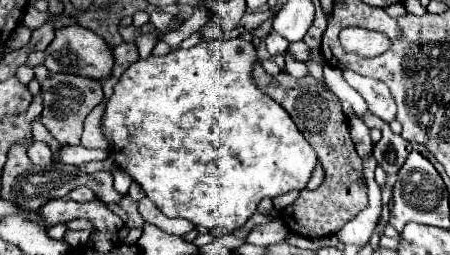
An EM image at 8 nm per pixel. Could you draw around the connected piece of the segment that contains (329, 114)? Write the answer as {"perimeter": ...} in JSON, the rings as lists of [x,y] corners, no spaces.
{"perimeter":[[[255,63],[253,69],[255,85],[267,93],[273,101],[283,105],[283,109],[291,115],[297,129],[301,129],[303,137],[309,141],[309,145],[315,149],[319,161],[325,167],[325,179],[321,187],[315,191],[301,191],[293,205],[285,207],[281,211],[283,223],[293,231],[295,235],[303,237],[325,237],[339,233],[341,227],[351,221],[359,211],[367,207],[367,185],[363,179],[363,161],[355,153],[347,117],[339,109],[339,99],[319,81],[313,77],[295,79],[289,73],[279,73],[277,77],[271,77],[263,71],[261,63]]]}

